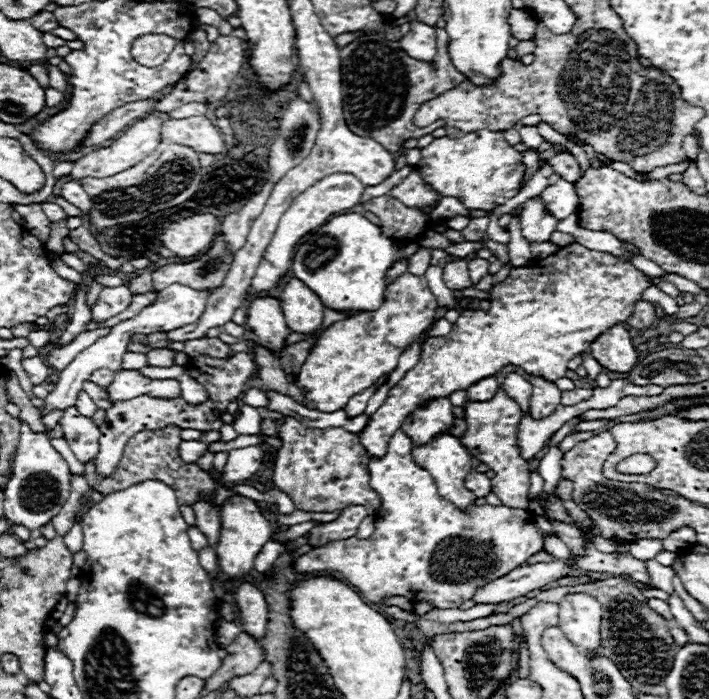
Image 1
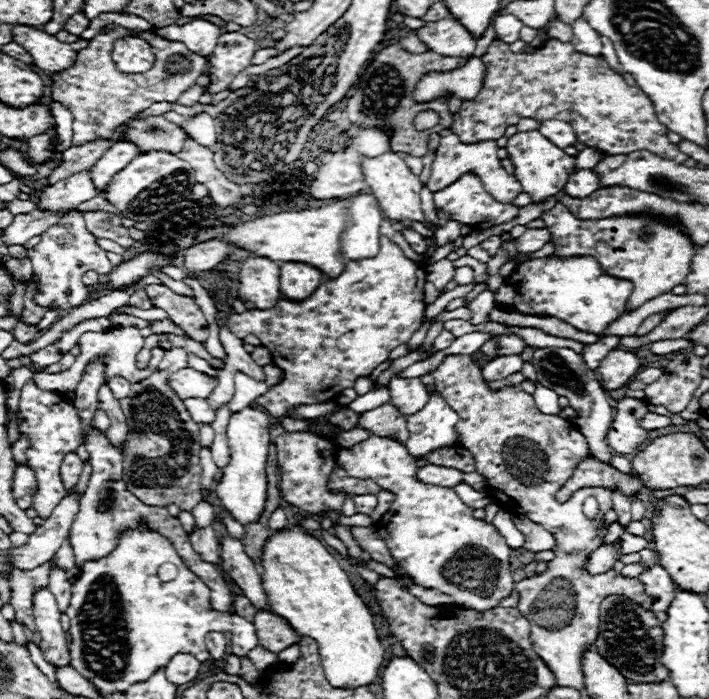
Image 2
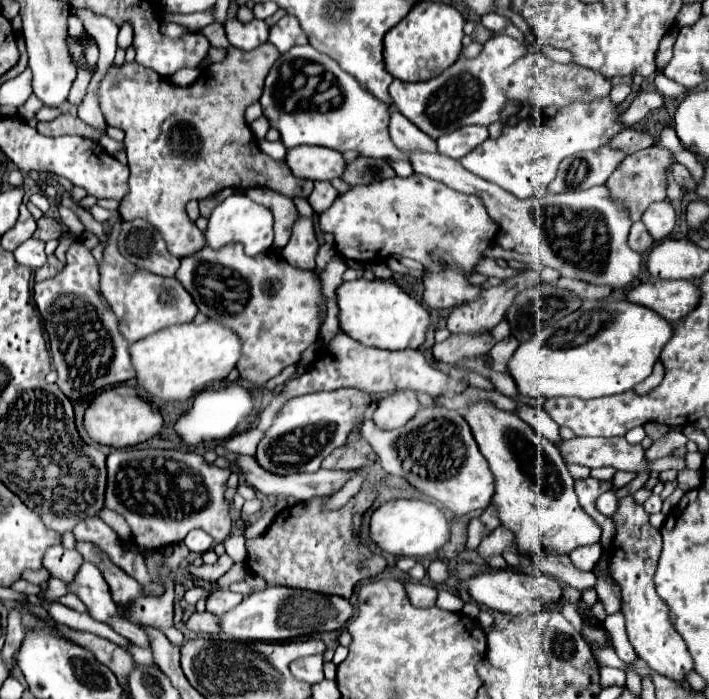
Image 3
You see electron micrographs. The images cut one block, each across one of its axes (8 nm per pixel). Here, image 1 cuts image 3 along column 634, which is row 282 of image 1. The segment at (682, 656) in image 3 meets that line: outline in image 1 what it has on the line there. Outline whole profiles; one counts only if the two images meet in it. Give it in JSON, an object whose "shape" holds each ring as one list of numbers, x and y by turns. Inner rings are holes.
{"shape":[[578,242,560,246,554,254,546,258,530,260,528,266,512,268,508,278,490,290,492,300,488,312,464,310,458,322,452,326,450,334,442,338,428,338,424,342,418,364,412,370,408,370,394,388,390,388,384,404,370,416,368,426,360,434,360,442,364,444,370,456,378,456,378,458,384,456,388,440,402,426,404,418,412,414,418,406,434,398,450,396,456,390,466,390,478,380,494,376,508,364,520,366,528,374,546,380,562,378,564,372,568,370,566,368,568,360,582,354,608,328,616,324,626,324,626,320,632,318,634,306,638,300,642,300,642,292,648,286,652,286,650,280,638,268,634,268,632,262,612,256,608,252,588,250]]}

